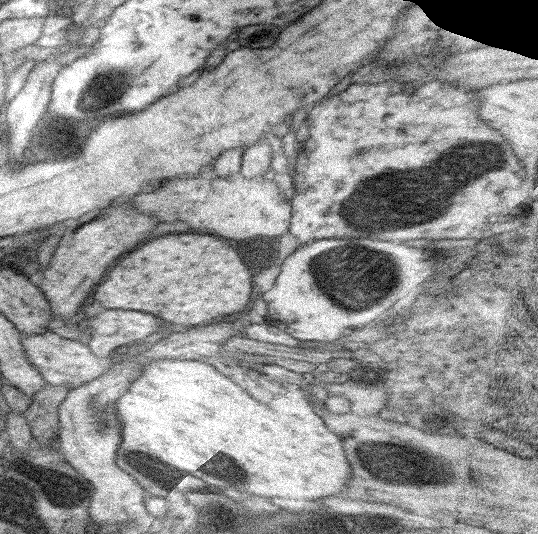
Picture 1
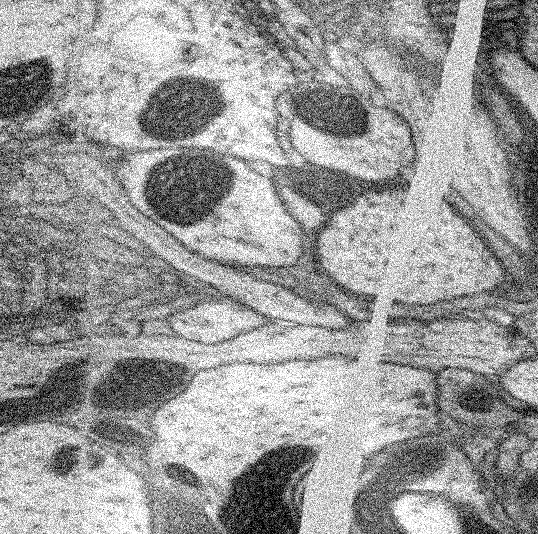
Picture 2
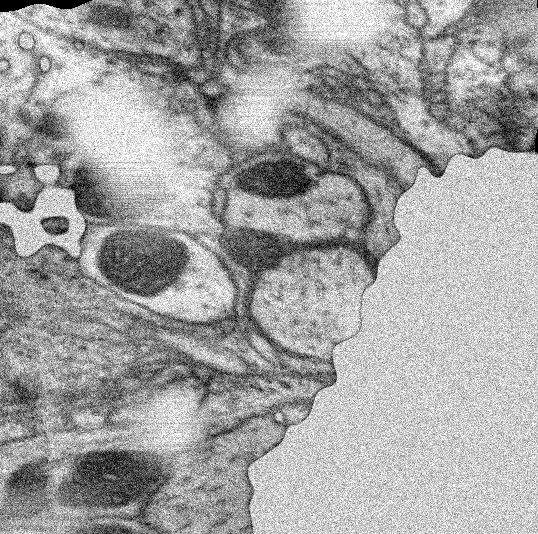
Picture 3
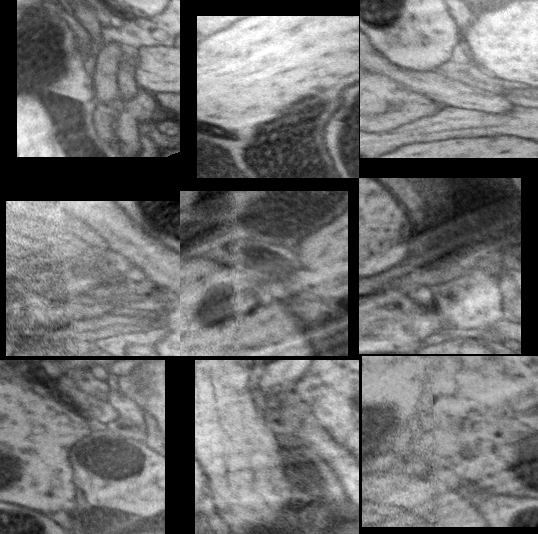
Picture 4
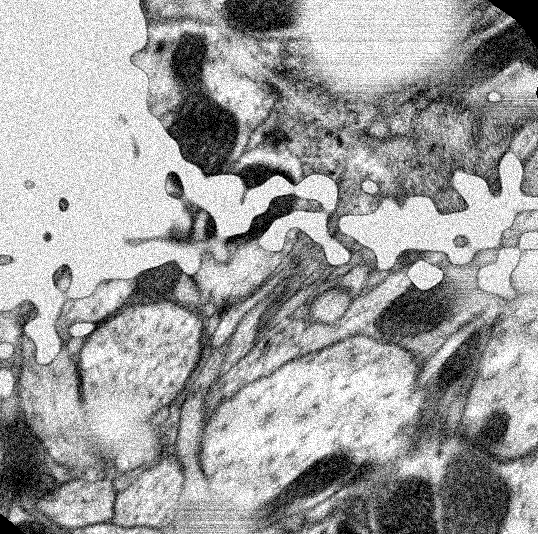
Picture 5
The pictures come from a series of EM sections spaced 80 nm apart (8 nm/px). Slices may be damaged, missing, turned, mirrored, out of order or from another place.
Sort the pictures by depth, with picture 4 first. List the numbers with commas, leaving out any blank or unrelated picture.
4, 2, 3, 5, 1

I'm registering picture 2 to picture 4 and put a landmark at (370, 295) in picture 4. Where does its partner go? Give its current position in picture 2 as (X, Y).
(445, 321)

